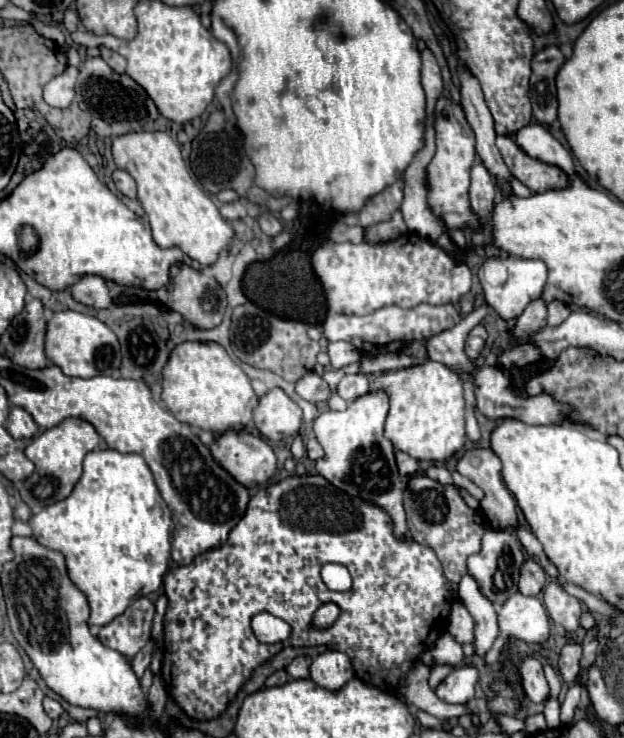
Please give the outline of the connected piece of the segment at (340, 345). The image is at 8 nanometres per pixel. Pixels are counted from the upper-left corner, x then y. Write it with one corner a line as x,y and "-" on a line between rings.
330,342
328,354
330,354
330,362
334,368
344,368
356,362
356,348
350,346
350,342

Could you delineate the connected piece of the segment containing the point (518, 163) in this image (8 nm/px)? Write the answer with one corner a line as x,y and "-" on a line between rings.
502,136
502,158
512,176
526,184
532,192
546,192
568,186
566,172
562,172
558,166
530,158
510,136

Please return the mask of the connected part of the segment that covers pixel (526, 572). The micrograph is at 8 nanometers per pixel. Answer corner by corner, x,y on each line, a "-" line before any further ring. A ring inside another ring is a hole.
526,560
524,566
520,568
520,582
518,582
518,590
526,596
538,596
542,592
546,584
546,574
544,570
534,562
534,560

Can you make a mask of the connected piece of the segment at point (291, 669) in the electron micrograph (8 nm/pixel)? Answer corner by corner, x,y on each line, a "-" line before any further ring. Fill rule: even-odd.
298,656
286,666
286,672
290,674
290,678
300,680
300,678
308,678
308,668
310,668
310,658
308,656

